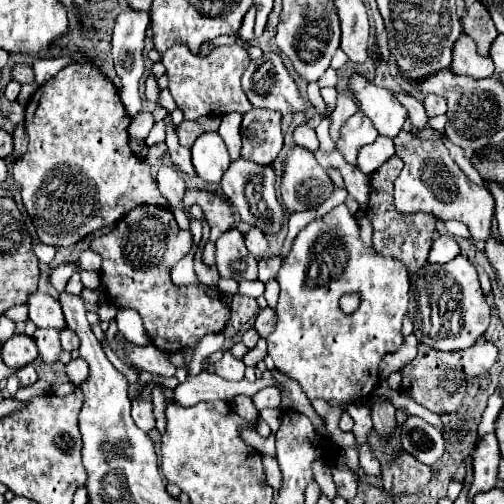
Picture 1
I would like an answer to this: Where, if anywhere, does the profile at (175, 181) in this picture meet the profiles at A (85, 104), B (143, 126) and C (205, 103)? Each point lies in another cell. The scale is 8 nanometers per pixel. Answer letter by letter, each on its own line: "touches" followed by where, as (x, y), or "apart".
A: touches (159, 189)
B: apart
C: apart

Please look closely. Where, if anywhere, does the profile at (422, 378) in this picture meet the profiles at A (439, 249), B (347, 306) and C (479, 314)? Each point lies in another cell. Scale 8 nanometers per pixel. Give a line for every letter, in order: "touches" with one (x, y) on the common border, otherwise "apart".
A: apart
B: apart
C: touches (437, 349)

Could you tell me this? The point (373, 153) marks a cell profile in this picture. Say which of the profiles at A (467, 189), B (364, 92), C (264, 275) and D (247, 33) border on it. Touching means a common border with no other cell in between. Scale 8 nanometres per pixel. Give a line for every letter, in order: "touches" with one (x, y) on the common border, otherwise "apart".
A: touches (394, 146)
B: touches (386, 136)
C: apart
D: apart

